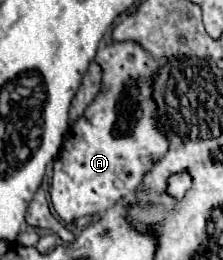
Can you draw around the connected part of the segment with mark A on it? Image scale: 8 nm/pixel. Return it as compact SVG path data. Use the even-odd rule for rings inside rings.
M110 43L98 49L96 63L102 67L102 93L86 113L70 127L54 163L50 201L66 225L84 215L102 215L116 203L134 197L142 175L164 157L168 139L156 125L152 101L152 75L160 67L136 43Z

